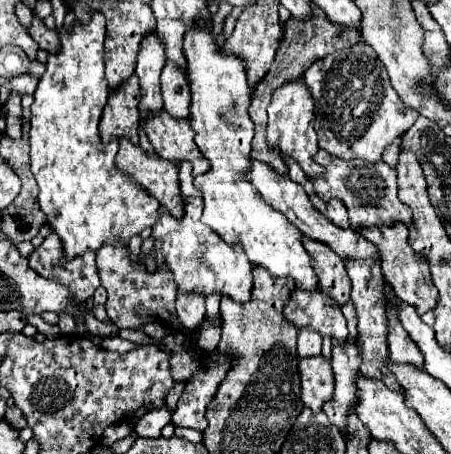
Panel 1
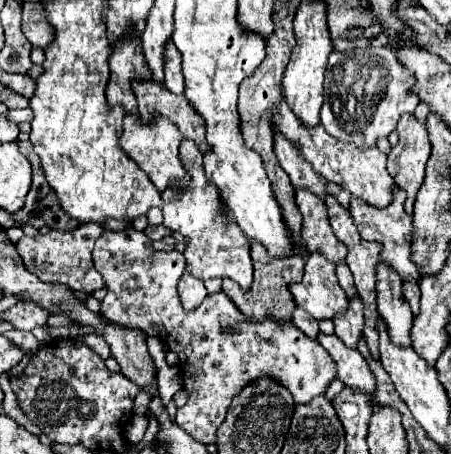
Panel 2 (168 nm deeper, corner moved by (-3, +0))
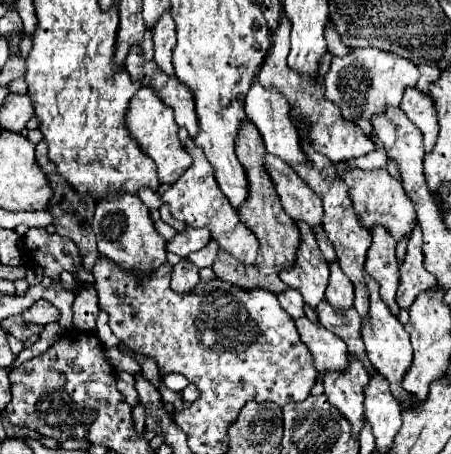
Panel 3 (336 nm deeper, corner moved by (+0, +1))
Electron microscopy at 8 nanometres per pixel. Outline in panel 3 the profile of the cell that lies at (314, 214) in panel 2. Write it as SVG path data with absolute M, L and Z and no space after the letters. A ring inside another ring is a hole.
M265 155L263 165L271 175L275 191L281 199L285 213L293 221L305 221L309 227L323 223L323 207L319 197L307 187L307 183L279 157Z

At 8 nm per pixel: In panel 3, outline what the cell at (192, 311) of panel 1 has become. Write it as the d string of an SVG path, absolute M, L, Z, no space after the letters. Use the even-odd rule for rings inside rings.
M181 259L177 265L173 265L171 289L175 293L193 291L197 283L199 283L199 269L189 259Z

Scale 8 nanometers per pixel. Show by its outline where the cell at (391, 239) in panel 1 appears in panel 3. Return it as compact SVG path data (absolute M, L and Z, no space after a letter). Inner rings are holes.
M345 161L345 163L347 163L347 171L343 173L343 181L349 187L353 207L357 211L357 215L361 217L363 225L367 229L371 229L375 225L383 225L383 227L387 227L387 231L391 231L395 241L401 241L407 233L411 233L415 229L415 207L413 207L411 199L407 197L401 181L391 177L385 167L363 171L357 167L349 167L351 161Z

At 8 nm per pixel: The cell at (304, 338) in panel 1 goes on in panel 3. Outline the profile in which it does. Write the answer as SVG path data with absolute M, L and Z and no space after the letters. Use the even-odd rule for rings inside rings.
M289 287L289 289L285 289L283 293L279 293L277 297L279 297L281 307L283 307L293 319L299 319L299 317L305 315L305 313L303 313L303 297L299 295L299 291L293 291L293 289Z

